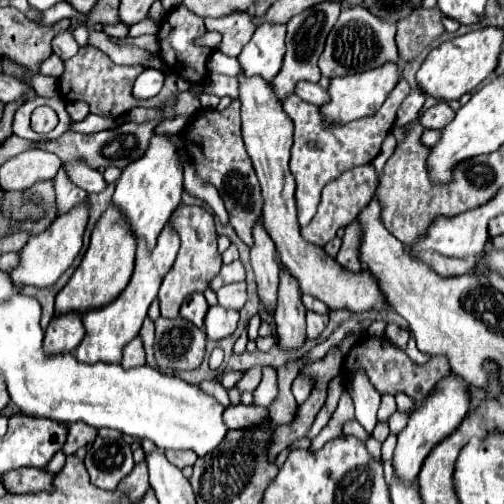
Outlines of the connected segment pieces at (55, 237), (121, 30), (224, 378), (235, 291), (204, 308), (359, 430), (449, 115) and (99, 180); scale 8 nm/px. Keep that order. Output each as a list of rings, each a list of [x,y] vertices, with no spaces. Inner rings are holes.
[[[86,200],[74,206],[70,212],[56,216],[56,220],[42,234],[32,236],[28,244],[22,248],[18,266],[12,268],[10,272],[12,280],[22,286],[28,286],[28,284],[30,286],[52,286],[72,266],[74,258],[78,256],[82,248],[82,234],[86,230],[88,216],[90,216],[90,202]]]
[[[122,23],[116,25],[103,25],[103,32],[110,37],[124,39],[129,31],[129,26]]]
[[[230,371],[227,373],[223,372],[220,375],[219,383],[222,384],[222,386],[225,389],[232,388],[237,384],[237,382],[242,378],[242,376],[243,376],[243,372],[241,371]]]
[[[234,282],[222,286],[218,292],[218,304],[230,310],[240,310],[246,302],[246,282]]]
[[[194,292],[192,296],[188,296],[180,308],[180,316],[190,320],[192,324],[196,324],[198,328],[202,328],[206,312],[208,312],[208,302],[206,302],[204,294],[200,294],[200,292]]]
[[[352,420],[352,422],[346,422],[346,426],[344,426],[344,430],[342,430],[344,434],[352,434],[352,436],[356,436],[358,440],[362,440],[362,442],[366,442],[368,438],[370,438],[370,434],[356,422],[356,420]]]
[[[440,102],[440,104],[428,108],[428,110],[422,114],[420,124],[422,124],[424,128],[442,130],[442,128],[448,126],[452,120],[454,120],[454,110],[452,110],[446,102]]]
[[[64,164],[64,168],[68,168],[68,176],[72,182],[76,182],[76,186],[92,192],[102,192],[106,190],[108,182],[104,180],[104,176],[98,170],[88,168],[86,164]]]

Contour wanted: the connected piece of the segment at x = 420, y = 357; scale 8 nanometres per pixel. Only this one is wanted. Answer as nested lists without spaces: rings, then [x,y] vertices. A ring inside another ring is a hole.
[[[411,337],[408,341],[405,352],[413,362],[416,362],[416,364],[420,365],[427,363],[431,358],[428,354],[422,353],[417,349],[416,342],[413,337]]]

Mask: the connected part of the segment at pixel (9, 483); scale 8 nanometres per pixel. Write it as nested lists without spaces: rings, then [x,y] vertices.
[[[16,468],[8,474],[2,474],[4,486],[8,488],[8,492],[14,494],[50,490],[54,476],[56,476],[54,472],[48,472],[44,468]]]

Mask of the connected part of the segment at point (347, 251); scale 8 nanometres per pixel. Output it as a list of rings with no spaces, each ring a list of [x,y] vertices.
[[[358,218],[348,224],[348,228],[342,236],[342,248],[336,256],[336,260],[340,264],[344,264],[348,270],[354,270],[354,272],[362,268],[362,262],[360,262],[360,256],[358,256],[360,244],[362,244],[362,232],[360,230],[362,230],[362,224],[360,224]]]

